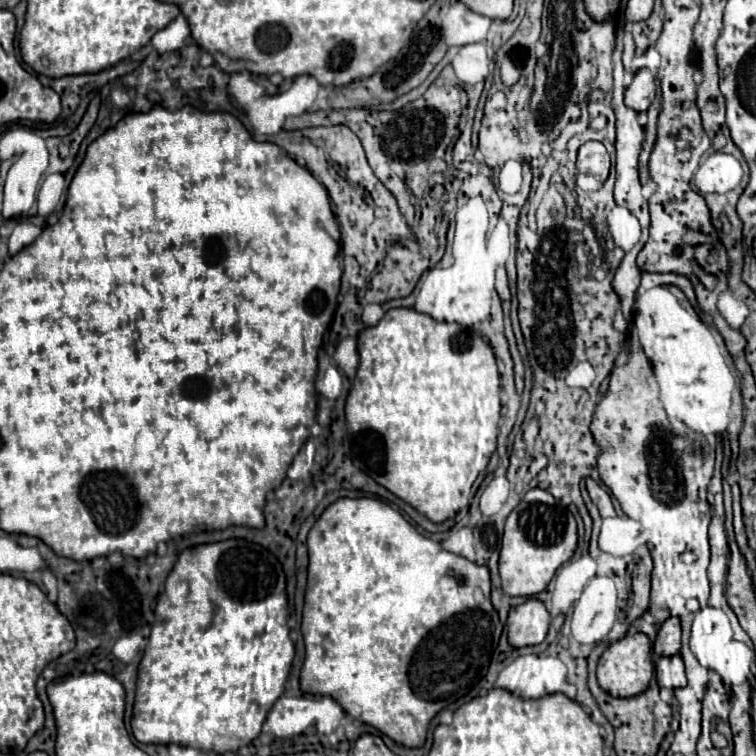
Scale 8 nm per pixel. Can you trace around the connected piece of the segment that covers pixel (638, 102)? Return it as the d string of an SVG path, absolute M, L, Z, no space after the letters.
M643 68L635 74L631 86L625 90L625 104L635 112L645 112L655 100L655 92L657 92L655 74Z

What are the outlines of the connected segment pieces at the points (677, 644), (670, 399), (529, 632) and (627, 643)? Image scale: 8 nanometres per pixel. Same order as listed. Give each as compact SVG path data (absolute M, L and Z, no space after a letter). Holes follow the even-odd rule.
M669 618L659 626L659 634L653 642L653 652L657 656L673 656L679 654L679 648L681 648L679 618Z
M655 286L641 296L637 296L639 304L643 304L643 312L639 312L639 320L635 326L639 330L639 340L645 346L645 354L653 364L653 372L661 386L661 398L665 410L671 418L685 422L691 430L699 434L719 434L725 432L729 424L729 406L731 406L731 392L735 388L735 378L727 368L715 338L711 336L709 328L697 318L685 312L685 308L677 302L677 298L667 290L667 286ZM707 352L719 352L719 360L715 356L707 356Z
M529 598L523 604L511 608L507 630L509 630L509 644L515 648L541 644L547 636L547 628L551 622L551 614L547 612L545 604L537 598Z
M633 632L633 634L627 634L625 638L613 642L603 652L603 656L599 658L599 664L597 664L597 680L599 680L601 688L605 692L609 692L611 696L621 696L621 698L637 696L649 686L651 676L653 676L651 642L647 636L643 636L643 632Z

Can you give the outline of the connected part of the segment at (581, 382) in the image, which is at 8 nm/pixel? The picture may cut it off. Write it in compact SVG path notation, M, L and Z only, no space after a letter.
M586 361L577 364L576 366L570 366L568 368L567 375L565 376L565 383L571 388L585 388L588 389L591 386L591 382L595 380L595 370L591 364L587 364Z

